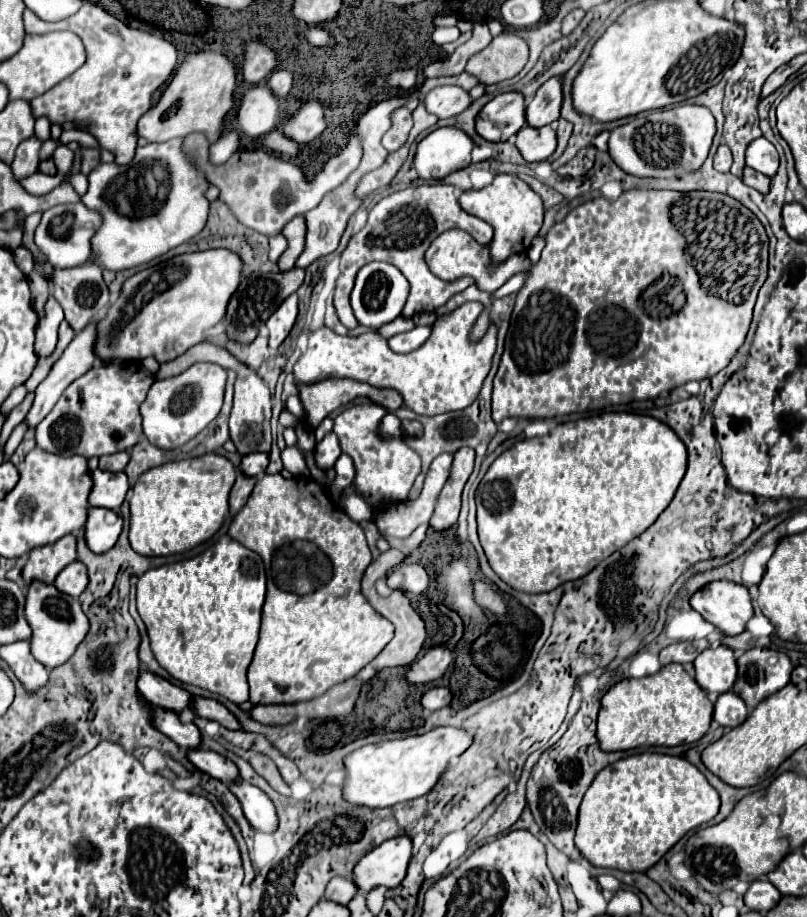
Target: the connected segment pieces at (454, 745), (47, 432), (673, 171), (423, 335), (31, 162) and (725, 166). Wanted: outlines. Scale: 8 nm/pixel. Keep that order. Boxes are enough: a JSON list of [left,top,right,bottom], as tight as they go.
[[343,728,471,808],[35,362,155,458],[609,106,715,178],[389,326,431,352],[11,134,43,180],[715,144,731,172]]

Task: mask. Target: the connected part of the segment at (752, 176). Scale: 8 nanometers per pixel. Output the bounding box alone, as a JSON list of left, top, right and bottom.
[743,168,769,194]

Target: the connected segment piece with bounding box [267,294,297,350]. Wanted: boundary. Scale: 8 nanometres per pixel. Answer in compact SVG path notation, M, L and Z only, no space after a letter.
M291 294L279 308L277 312L267 320L269 328L269 348L277 350L279 344L287 338L293 322L297 318L297 294Z

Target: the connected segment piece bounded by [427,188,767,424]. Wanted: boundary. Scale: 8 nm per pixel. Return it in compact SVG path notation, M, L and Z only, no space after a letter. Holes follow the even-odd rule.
M645 188L627 190L627 192L623 192L615 202L609 202L609 200L605 200L605 198L595 198L595 200L591 200L591 202L585 202L585 204L581 204L579 208L571 210L563 222L557 222L557 224L549 230L549 234L547 234L547 238L545 238L545 248L543 248L541 260L539 260L535 266L529 266L529 258L525 253L511 255L507 260L505 260L505 262L503 262L503 264L499 264L497 268L491 266L489 246L479 246L479 244L473 240L473 236L467 234L467 232L463 232L463 230L449 230L449 232L443 232L441 236L437 236L437 238L433 240L433 244L431 244L429 250L427 250L427 264L429 264L429 270L431 270L435 276L439 276L441 280L447 280L447 282L451 282L451 280L459 280L459 278L463 278L463 276L471 276L471 278L475 280L475 284L477 284L479 290L495 292L495 290L503 286L503 284L505 284L505 282L507 282L513 275L520 273L521 270L531 268L525 286L523 286L523 288L519 290L519 294L517 294L515 310L513 310L513 316L511 316L511 326L509 326L507 340L505 340L505 352L503 352L503 358L501 358L501 364L499 364L499 372L497 372L497 376L495 376L495 380L493 380L493 420L495 420L495 424L501 424L503 418L513 418L513 416L523 416L523 418L529 418L529 420L537 420L537 418L563 416L563 414L571 414L571 412L585 412L585 410L607 408L607 406L615 406L615 404L629 404L629 402L633 402L633 400L649 400L649 398L657 398L659 394L669 392L669 390L673 390L675 386L681 386L681 384L685 384L685 382L689 382L689 380L703 380L703 378L715 376L719 370L723 370L723 368L731 362L731 358L735 356L735 352L739 350L739 346L745 342L745 336L747 336L747 332L749 332L749 326L751 326L751 314L753 314L753 306L755 306L755 300L757 300L757 292L759 292L761 284L765 282L767 272L759 272L759 280L751 280L751 274L741 276L739 272L733 272L733 270L731 270L731 274L737 274L735 278L739 278L739 282L737 282L737 284L739 284L739 286L737 286L737 288L739 288L739 292L737 292L737 300L725 300L725 298L721 298L721 296L711 294L707 288L703 288L703 286L701 286L701 278L699 278L699 274L697 274L697 270L695 270L695 266L693 266L693 256L691 256L691 252L689 252L689 242L687 242L685 234L679 232L679 228L675 228L675 224L671 222L671 206L673 206L675 202L679 202L679 192L673 192L673 190L649 190ZM667 282L669 282L671 286L677 286L677 288L661 288L661 284L667 284Z

